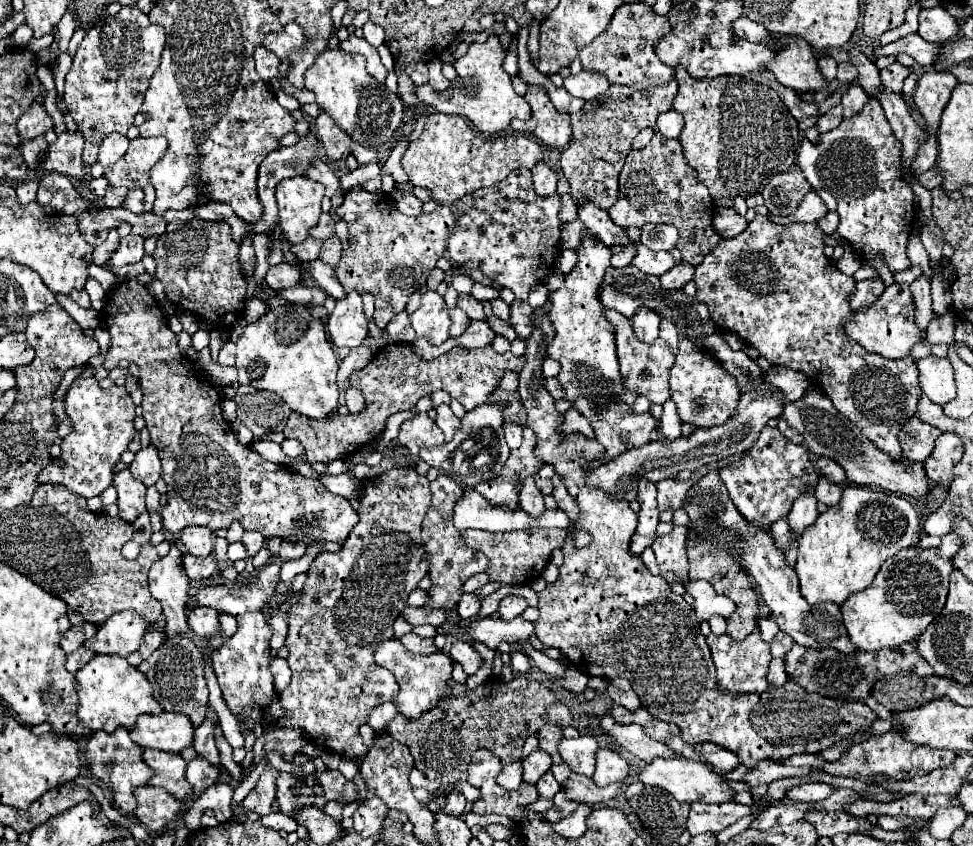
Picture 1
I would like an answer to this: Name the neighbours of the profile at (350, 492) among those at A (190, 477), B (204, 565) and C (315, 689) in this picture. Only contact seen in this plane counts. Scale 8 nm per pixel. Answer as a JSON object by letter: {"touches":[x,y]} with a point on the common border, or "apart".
{"A":{"touches":[332,491]},"B":"apart","C":{"touches":[361,489]}}

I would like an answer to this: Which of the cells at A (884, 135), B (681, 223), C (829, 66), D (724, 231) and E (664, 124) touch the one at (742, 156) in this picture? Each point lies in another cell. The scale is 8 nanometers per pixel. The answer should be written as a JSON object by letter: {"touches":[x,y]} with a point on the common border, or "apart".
{"A":{"touches":[798,150]},"B":{"touches":[696,173]},"C":"apart","D":{"touches":[724,206]},"E":{"touches":[682,119]}}

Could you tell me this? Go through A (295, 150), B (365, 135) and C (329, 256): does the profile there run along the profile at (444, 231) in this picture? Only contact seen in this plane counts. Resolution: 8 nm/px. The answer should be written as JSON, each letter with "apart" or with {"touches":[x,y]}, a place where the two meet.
{"A":"apart","B":"apart","C":{"touches":[338,261]}}

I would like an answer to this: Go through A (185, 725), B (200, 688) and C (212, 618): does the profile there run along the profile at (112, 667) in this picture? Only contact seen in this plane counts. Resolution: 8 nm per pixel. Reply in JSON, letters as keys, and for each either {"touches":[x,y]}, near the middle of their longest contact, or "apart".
{"A":{"touches":[143,715]},"B":{"touches":[151,688]},"C":"apart"}

